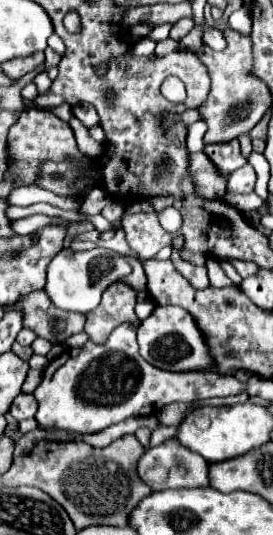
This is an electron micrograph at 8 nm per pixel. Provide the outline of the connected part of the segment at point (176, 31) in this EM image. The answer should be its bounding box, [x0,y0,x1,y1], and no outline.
[169,19,194,42]

